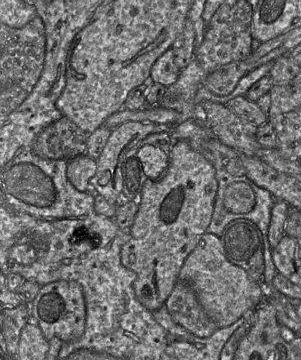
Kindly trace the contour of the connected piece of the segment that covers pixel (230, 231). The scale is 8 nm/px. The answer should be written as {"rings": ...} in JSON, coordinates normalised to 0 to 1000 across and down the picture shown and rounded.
{"rings":[[[784,608],[748,631],[731,664],[757,725],[807,744],[841,783],[870,786],[877,683],[857,628],[824,608]]]}

